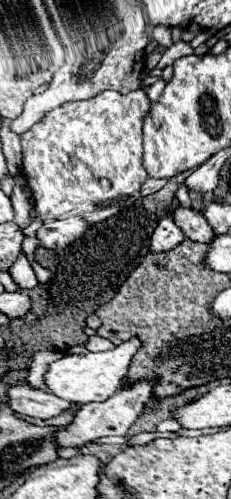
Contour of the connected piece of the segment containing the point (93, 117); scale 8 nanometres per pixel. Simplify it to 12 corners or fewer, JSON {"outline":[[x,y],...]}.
{"outline":[[103,91],[23,133],[41,219],[133,205],[145,91]]}

